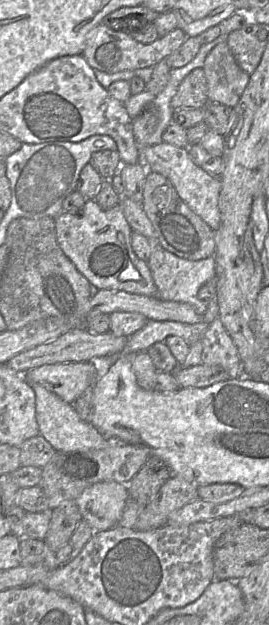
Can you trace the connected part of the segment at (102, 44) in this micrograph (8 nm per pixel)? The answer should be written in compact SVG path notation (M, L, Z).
M99 24L87 36L87 42L81 55L86 59L92 69L106 73L116 73L124 70L136 70L153 67L177 51L188 38L180 28L158 37L154 42L145 44L136 41L130 34Z

